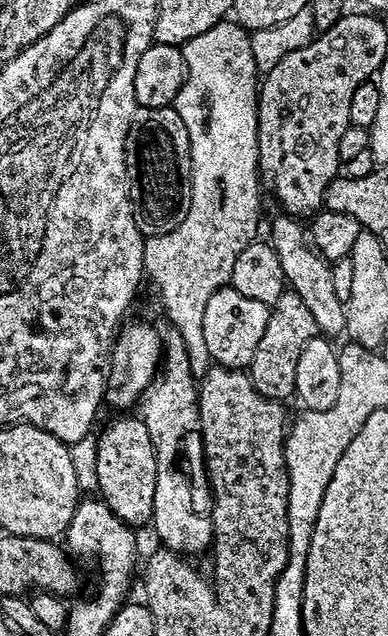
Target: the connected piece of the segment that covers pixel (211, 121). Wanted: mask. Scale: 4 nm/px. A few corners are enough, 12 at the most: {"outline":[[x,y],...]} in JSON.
{"outline":[[235,20],[182,47],[186,219],[144,271],[193,377],[210,295],[257,240],[258,70]]}

